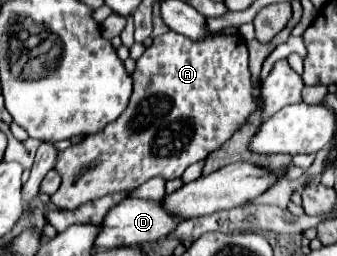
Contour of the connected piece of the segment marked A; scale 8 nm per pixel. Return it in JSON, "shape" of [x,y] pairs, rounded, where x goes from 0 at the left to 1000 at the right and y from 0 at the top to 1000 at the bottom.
{"shape":[[[496,121],[490,137],[460,145],[454,176],[407,230],[389,309],[395,371],[359,457],[306,512],[258,527],[246,551],[175,598],[163,660],[181,684],[181,730],[151,770],[151,793],[169,816],[228,816],[252,785],[282,785],[359,738],[395,746],[466,684],[537,699],[561,645],[608,621],[632,582],[650,582],[757,426],[745,285],[733,270],[733,168],[709,129],[567,160],[537,129]]]}

